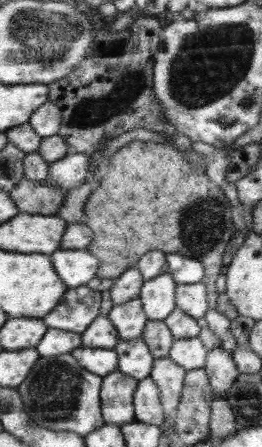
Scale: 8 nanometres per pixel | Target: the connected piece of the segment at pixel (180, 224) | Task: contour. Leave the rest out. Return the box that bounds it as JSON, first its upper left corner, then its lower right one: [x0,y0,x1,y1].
[86,141,232,309]

